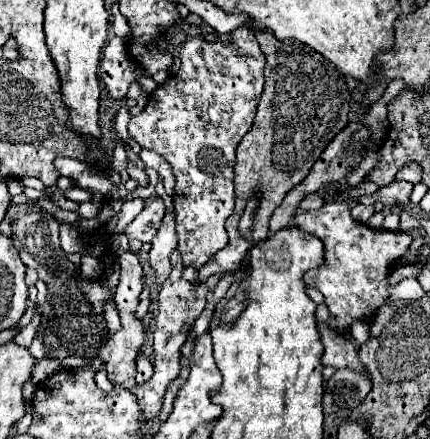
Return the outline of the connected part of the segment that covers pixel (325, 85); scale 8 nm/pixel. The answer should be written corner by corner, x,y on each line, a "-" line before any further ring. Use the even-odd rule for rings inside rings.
253,25
251,31
255,33
261,51
267,57
265,91
257,105
253,129
241,139
237,147
235,209
227,219
229,243
199,269
199,279
207,279
213,273
241,269
241,263
253,243
239,237
237,223
253,187
263,191
253,221
253,239
261,241
269,237
269,219
281,205
283,197
307,177
309,169
319,159
327,143
349,123
347,115
351,95
347,91
345,77
333,67
333,63
301,41
279,41
269,29
259,25

